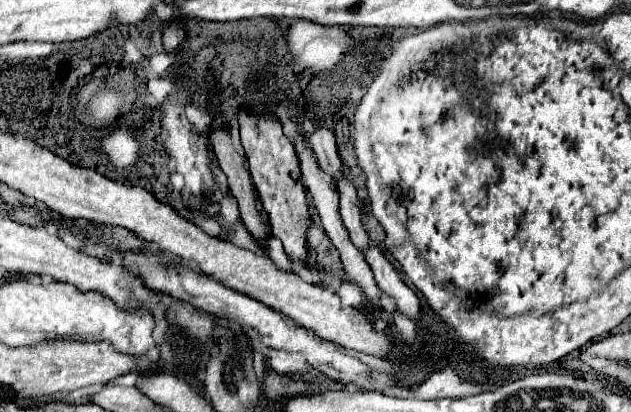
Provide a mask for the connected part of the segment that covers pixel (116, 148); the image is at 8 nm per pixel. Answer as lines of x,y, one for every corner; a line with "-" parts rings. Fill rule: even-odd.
121,126
113,132
109,132
103,142
101,142
101,148
107,152
109,160
117,166
117,168
125,168
125,166
131,166
137,158
137,152
139,152
139,144
135,140
135,136
129,132
129,128

